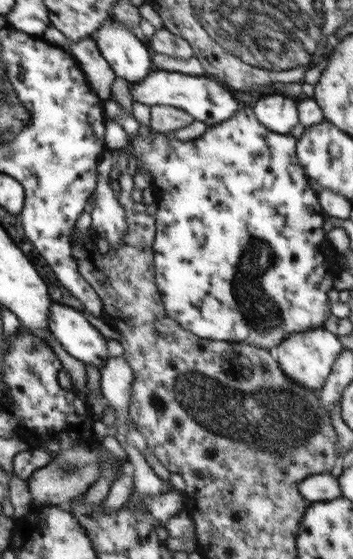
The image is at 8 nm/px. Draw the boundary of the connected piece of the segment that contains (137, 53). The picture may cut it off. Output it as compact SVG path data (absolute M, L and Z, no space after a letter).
M109 19L100 25L100 28L92 35L97 41L97 46L103 58L109 63L110 69L115 73L115 77L122 77L128 83L140 83L150 72L154 70L151 60L152 50L147 43L138 40L132 31L124 28L118 22Z

